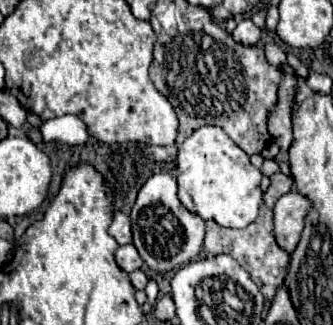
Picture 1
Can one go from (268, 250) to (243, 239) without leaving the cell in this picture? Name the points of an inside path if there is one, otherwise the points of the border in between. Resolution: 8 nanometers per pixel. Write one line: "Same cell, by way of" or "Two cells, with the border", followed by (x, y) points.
Same cell, by way of (254, 250)

